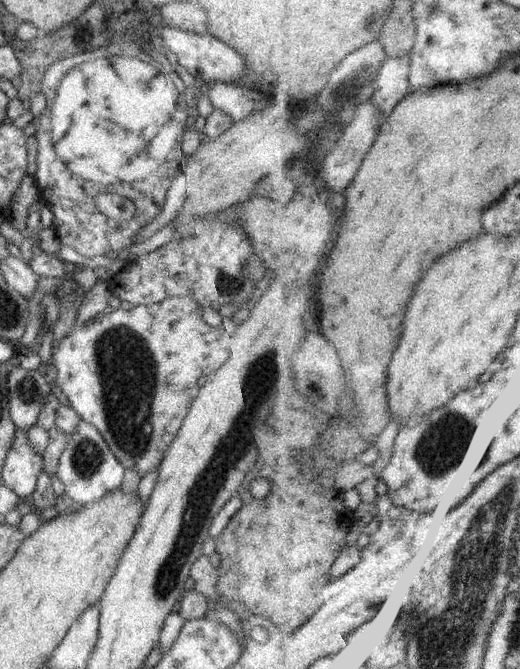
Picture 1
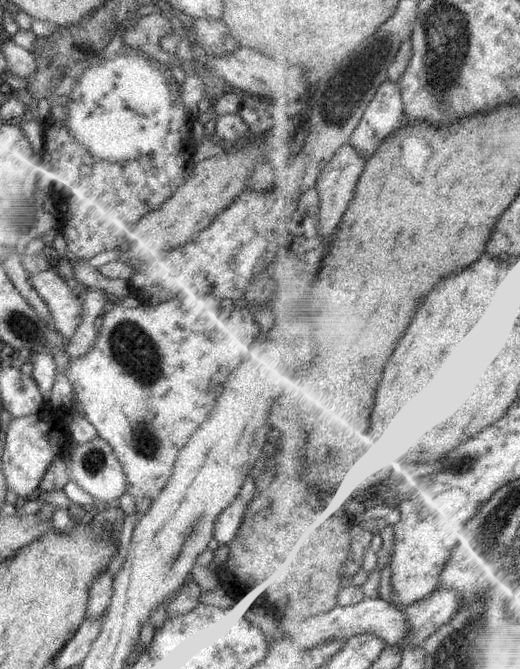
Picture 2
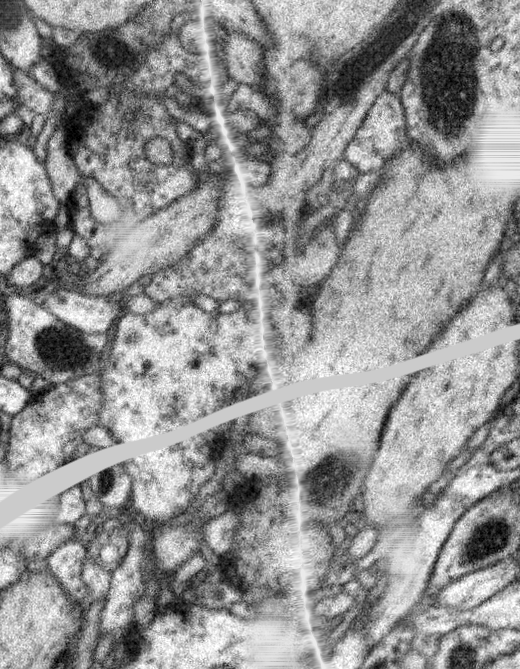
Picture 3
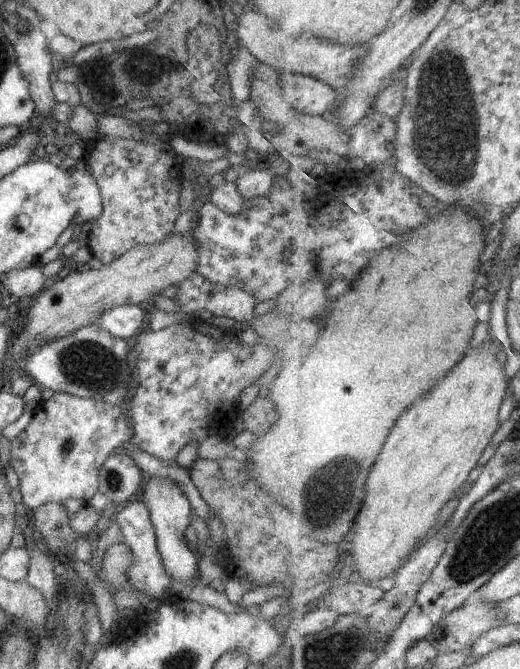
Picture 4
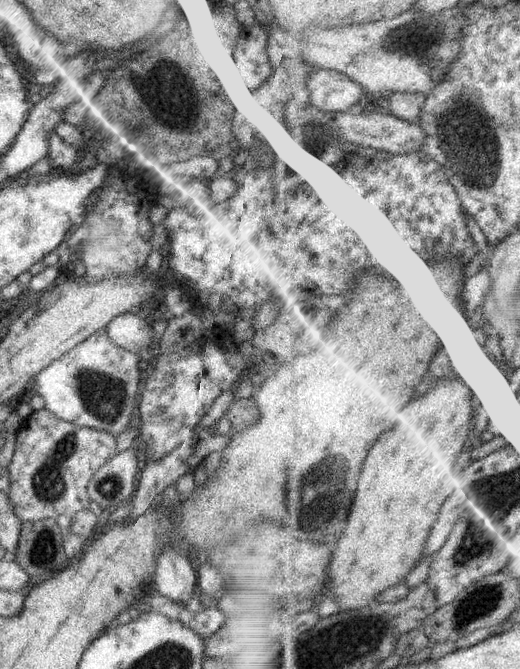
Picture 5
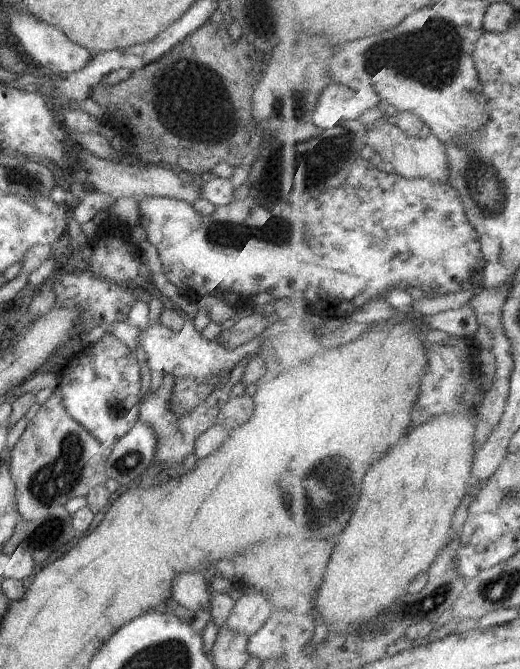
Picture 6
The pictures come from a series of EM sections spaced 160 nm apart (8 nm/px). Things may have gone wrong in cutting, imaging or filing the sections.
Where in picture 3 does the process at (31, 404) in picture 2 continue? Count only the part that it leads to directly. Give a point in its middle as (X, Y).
(8, 396)

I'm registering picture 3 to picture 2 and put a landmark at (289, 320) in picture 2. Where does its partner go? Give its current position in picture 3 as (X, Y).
(297, 320)

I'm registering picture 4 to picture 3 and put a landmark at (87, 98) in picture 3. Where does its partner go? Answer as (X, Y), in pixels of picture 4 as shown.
(95, 108)

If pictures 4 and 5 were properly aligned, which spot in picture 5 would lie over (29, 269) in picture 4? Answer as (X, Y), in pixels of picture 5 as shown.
(17, 279)

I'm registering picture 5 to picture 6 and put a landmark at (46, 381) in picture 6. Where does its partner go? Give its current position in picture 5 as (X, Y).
(44, 391)

